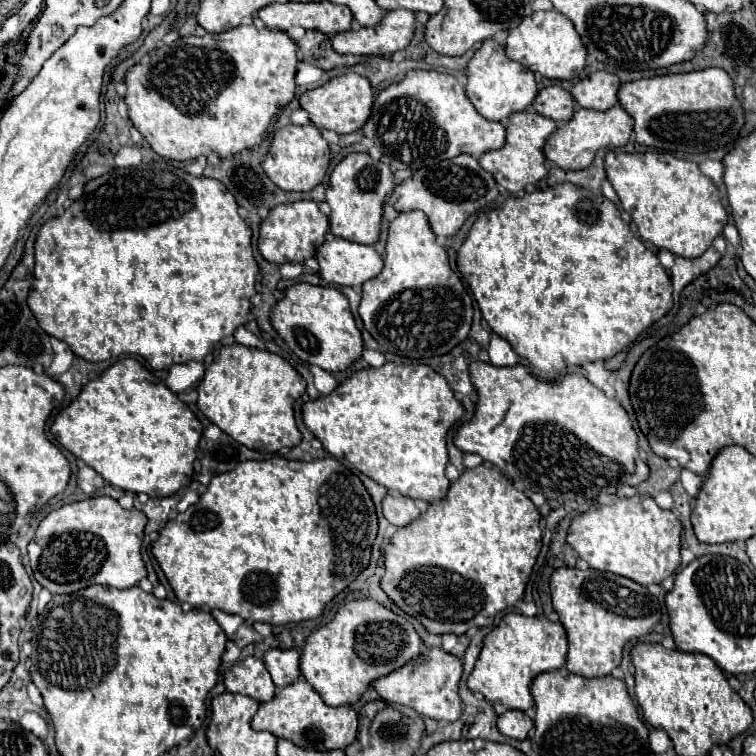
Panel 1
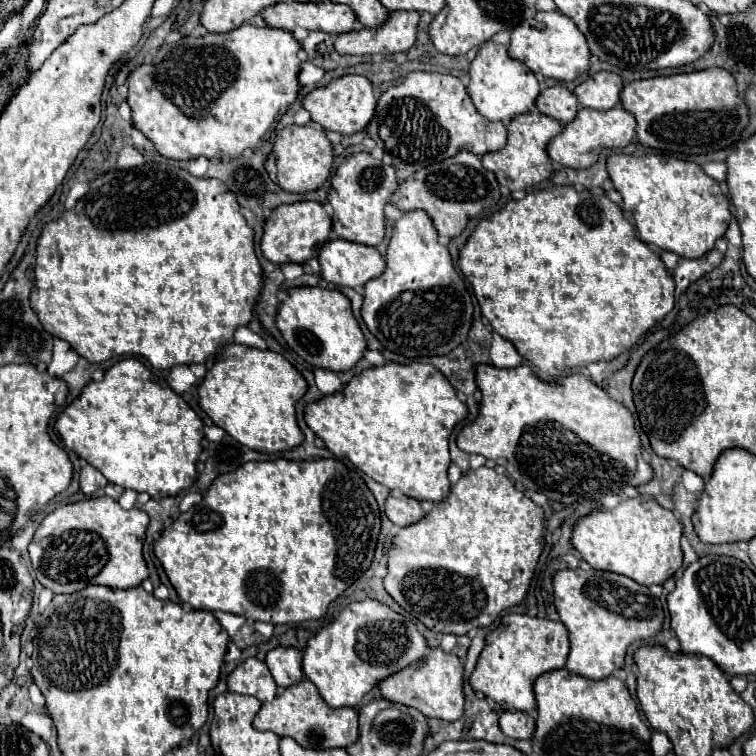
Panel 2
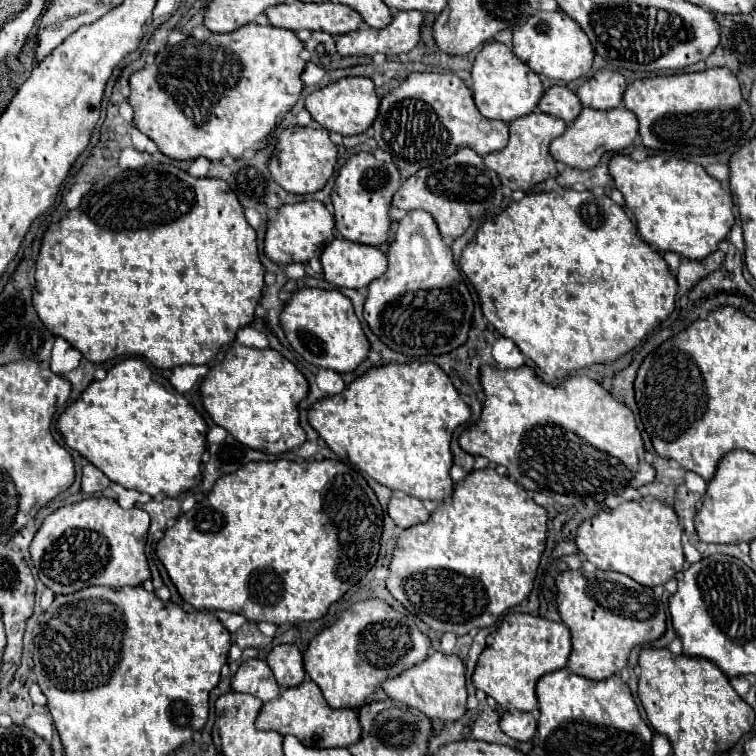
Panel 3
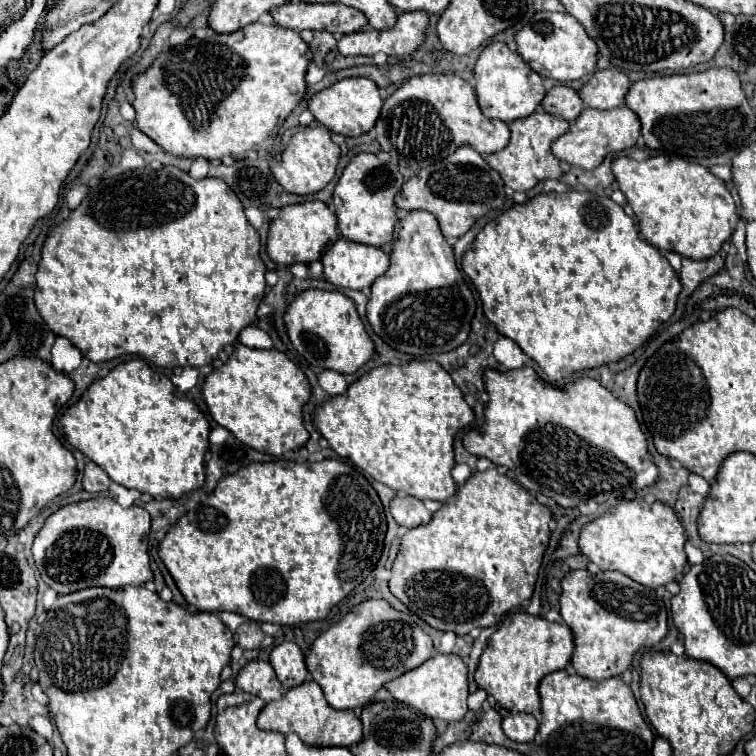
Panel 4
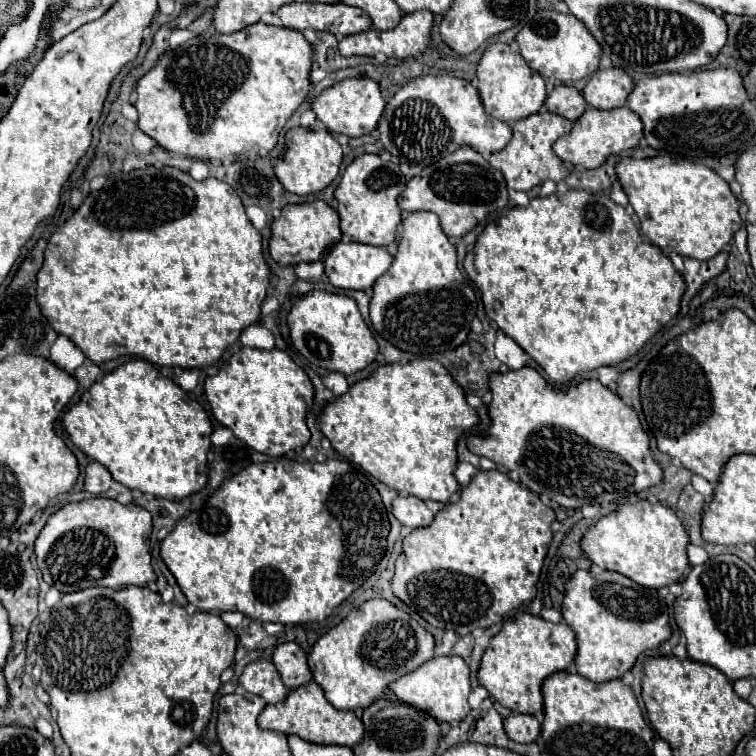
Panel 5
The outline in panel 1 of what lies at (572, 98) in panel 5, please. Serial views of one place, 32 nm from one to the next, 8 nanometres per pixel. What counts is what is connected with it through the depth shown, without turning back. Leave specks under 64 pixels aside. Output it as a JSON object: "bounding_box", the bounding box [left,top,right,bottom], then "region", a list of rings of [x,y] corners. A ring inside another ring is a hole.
{"bounding_box":[532,86,574,122],"region":[[[548,86],[538,92],[532,102],[534,110],[554,122],[566,122],[574,114],[574,100],[572,94],[566,92],[562,86]]]}

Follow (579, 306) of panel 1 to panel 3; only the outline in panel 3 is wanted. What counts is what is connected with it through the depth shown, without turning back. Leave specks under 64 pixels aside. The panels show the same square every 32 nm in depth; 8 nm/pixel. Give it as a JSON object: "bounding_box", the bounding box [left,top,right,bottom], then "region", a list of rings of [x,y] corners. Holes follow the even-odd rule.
{"bounding_box":[460,188,676,380],"region":[[[564,188],[562,192],[558,192],[558,190],[534,192],[534,194],[524,196],[520,202],[510,202],[500,214],[496,214],[494,218],[480,224],[474,238],[462,250],[460,268],[466,274],[466,278],[472,282],[472,286],[476,288],[482,312],[488,318],[488,322],[504,338],[510,338],[520,348],[520,352],[526,358],[530,358],[552,380],[558,380],[560,376],[566,376],[570,370],[576,370],[576,368],[586,368],[592,364],[618,360],[622,354],[626,354],[634,346],[638,346],[638,342],[648,332],[652,332],[662,320],[668,318],[668,314],[674,310],[674,300],[676,300],[676,280],[670,274],[664,258],[658,252],[654,252],[644,240],[640,240],[638,230],[626,216],[624,208],[614,204],[608,196],[594,196],[588,190],[576,192],[572,188]]]}

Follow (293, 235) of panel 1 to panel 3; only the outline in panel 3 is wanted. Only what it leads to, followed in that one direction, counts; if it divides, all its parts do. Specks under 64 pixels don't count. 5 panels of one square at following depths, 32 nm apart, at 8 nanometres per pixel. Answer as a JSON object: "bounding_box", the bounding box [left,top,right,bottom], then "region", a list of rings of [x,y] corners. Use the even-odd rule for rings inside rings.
{"bounding_box":[264,202,334,264],"region":[[[298,202],[280,206],[276,216],[266,224],[264,236],[264,254],[276,264],[292,264],[292,262],[308,262],[318,256],[320,246],[330,244],[334,240],[334,216],[326,210],[322,202]]]}

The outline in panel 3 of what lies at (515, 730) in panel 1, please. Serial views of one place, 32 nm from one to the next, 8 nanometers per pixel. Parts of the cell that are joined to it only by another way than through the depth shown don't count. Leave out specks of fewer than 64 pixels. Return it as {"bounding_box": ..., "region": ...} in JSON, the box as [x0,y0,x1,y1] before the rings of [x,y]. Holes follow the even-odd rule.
{"bounding_box":[500,712,536,742],"region":[[[504,712],[500,718],[500,728],[506,736],[528,742],[536,734],[536,718],[528,712]]]}

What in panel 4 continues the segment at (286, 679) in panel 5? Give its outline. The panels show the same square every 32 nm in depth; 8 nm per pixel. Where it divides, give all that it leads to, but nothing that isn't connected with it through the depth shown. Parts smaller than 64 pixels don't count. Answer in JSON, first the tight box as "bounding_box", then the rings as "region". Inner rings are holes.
{"bounding_box":[270,642,308,688],"region":[[[284,642],[276,646],[270,654],[270,664],[284,688],[300,686],[308,678],[304,654],[294,642]]]}

